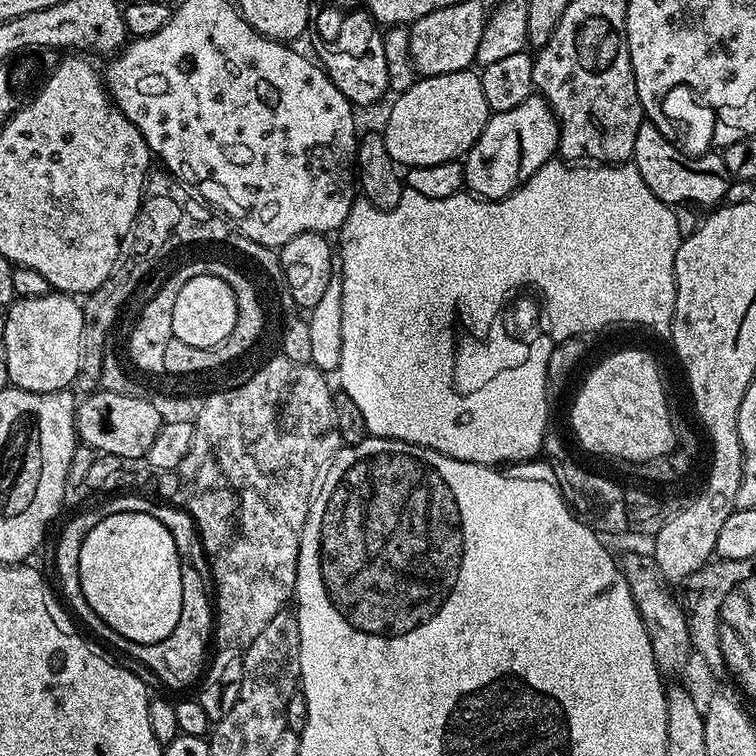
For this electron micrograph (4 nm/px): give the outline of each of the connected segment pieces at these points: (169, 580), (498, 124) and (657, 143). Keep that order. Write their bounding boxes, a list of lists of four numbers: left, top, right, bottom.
[[76,516,182,644],[463,94,560,200],[631,122,734,206]]

